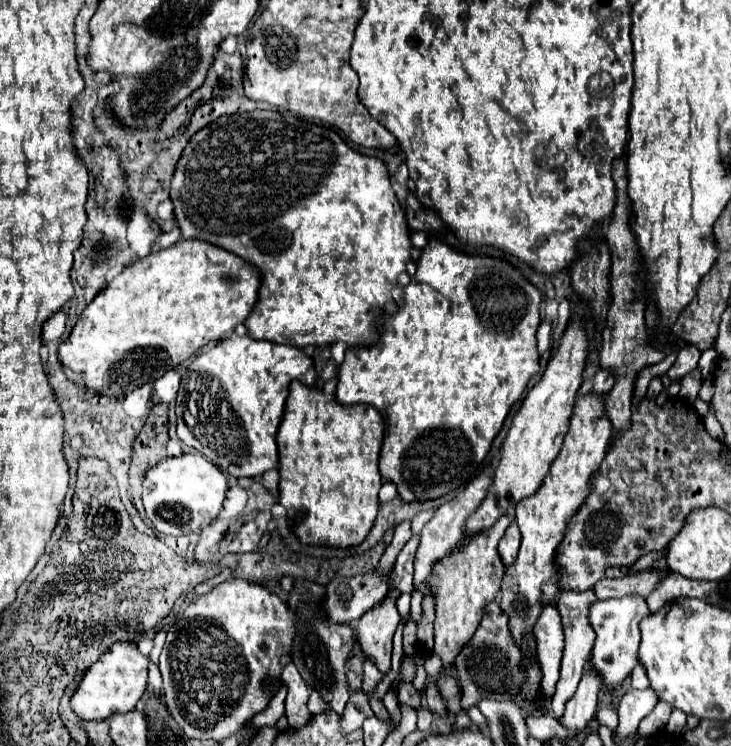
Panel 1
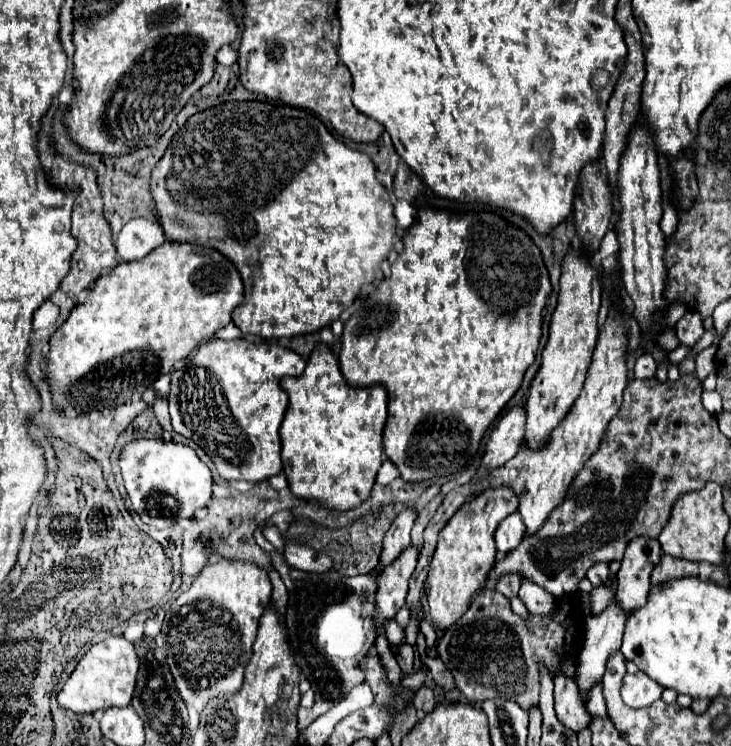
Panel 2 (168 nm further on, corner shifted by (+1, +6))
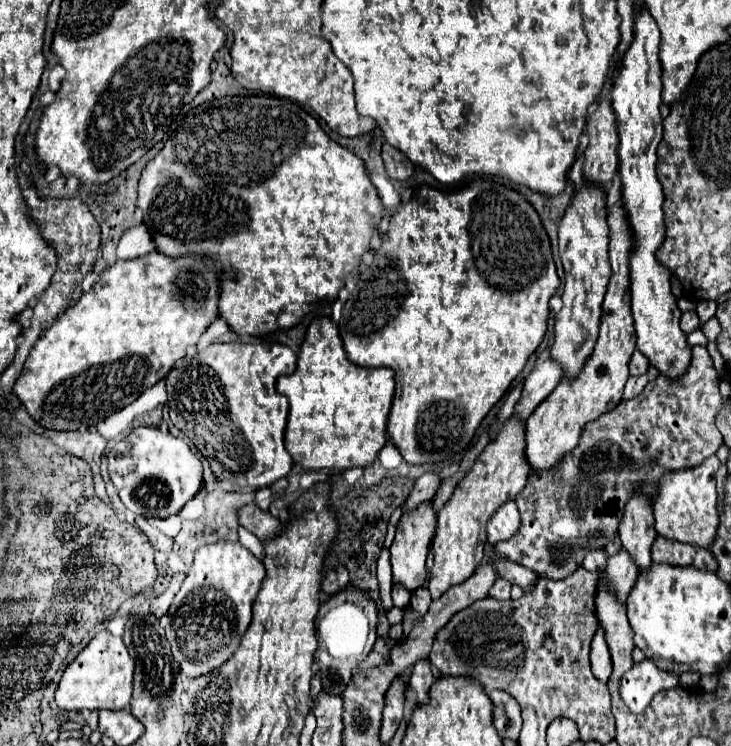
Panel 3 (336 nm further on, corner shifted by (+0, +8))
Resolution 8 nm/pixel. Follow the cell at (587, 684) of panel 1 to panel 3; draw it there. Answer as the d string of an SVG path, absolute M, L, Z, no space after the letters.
M620 549L616 555L608 557L606 563L606 585L610 585L610 589L618 595L620 603L626 603L628 591L632 589L636 577L638 577L638 567L636 563L632 563L632 557L628 557L628 551Z

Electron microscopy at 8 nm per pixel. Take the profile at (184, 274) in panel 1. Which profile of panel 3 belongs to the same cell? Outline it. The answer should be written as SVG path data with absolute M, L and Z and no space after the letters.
M152 251L132 261L116 261L100 273L92 289L82 295L74 307L68 307L38 343L34 343L12 393L44 429L74 431L82 425L104 421L168 375L174 363L186 355L188 347L200 341L204 329L218 317L218 275L218 263L196 255L170 259Z

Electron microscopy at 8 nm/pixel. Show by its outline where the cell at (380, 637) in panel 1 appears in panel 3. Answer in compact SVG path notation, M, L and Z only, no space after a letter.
M432 499L420 503L420 507L402 515L402 519L398 523L398 529L396 529L394 543L390 547L394 583L400 583L400 585L408 587L410 591L424 585L424 581L428 577L426 575L426 553L428 553L428 545L434 537L434 531L436 531L436 511L432 507Z

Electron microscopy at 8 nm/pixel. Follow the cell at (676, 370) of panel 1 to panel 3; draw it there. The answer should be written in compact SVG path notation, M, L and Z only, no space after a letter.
M684 311L682 317L680 317L680 329L684 333L690 333L696 327L698 327L698 315L696 315L696 311Z

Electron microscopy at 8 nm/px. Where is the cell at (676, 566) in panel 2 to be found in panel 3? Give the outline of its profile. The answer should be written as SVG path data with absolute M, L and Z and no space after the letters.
M658 535L656 543L652 545L652 563L692 565L694 555L696 555L696 547L676 543L676 539L662 539L662 535Z

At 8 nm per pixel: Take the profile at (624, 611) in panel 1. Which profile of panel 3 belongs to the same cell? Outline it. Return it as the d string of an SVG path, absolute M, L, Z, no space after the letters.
M632 495L632 501L626 503L624 519L620 523L618 531L624 549L634 557L636 565L640 569L650 567L650 547L656 539L654 529L654 511L652 511L652 499L648 495Z

